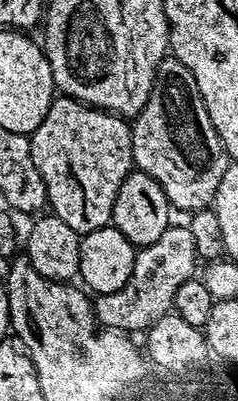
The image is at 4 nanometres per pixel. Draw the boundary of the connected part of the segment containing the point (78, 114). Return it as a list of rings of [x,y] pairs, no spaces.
[[[56,97],[30,138],[34,165],[42,173],[51,214],[81,233],[109,226],[114,197],[118,197],[122,181],[134,167],[129,120],[76,99]]]

